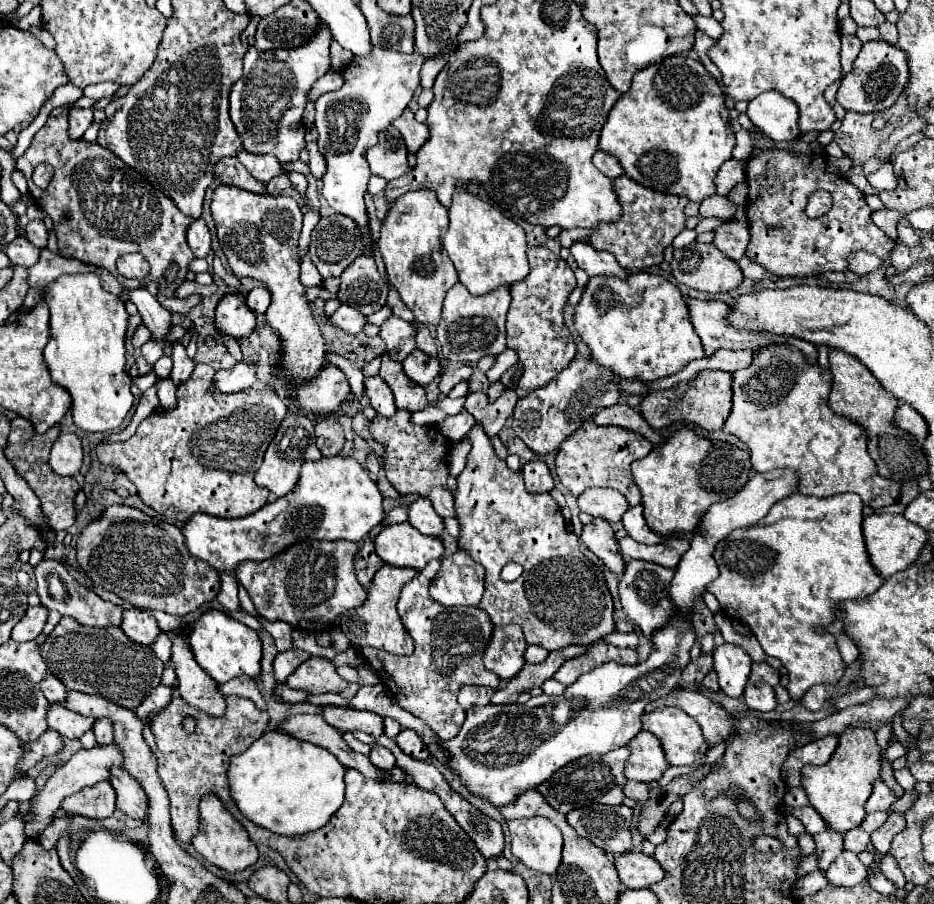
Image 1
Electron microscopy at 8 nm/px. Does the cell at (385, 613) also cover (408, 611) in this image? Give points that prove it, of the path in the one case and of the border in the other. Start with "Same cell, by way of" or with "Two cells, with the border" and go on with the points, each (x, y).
Two cells, with the border (357, 648), (367, 646), (400, 656), (407, 656), (413, 653), (413, 638), (407, 633), (397, 613), (396, 606), (403, 587), (418, 572)

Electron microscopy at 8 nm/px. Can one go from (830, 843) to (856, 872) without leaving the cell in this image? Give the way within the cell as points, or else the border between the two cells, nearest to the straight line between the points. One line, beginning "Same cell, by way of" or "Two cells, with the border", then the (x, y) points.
Two cells, with the border (825, 872), (829, 868), (829, 865), (831, 865), (831, 863), (845, 849)

